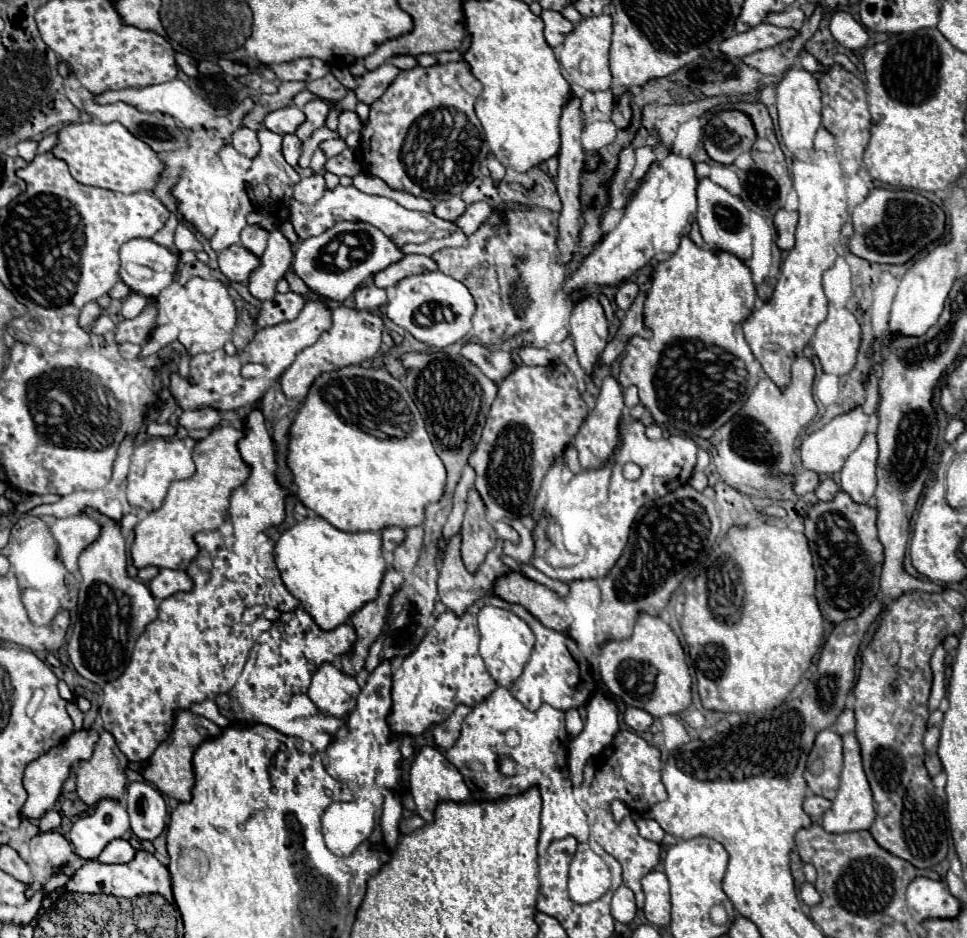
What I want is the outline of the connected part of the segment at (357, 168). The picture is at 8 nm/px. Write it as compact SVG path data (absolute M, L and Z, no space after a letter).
M348 148L344 152L340 152L338 156L328 158L328 162L326 162L324 168L328 172L336 174L336 176L350 176L350 178L354 178L354 176L358 176L362 172L360 162L354 158L352 150L348 150Z

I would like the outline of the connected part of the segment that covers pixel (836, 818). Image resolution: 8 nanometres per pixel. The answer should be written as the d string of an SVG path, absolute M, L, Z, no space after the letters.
M854 734L844 736L844 770L838 794L832 802L832 808L824 812L822 826L826 832L840 834L840 832L854 832L854 830L868 830L876 818L874 806L872 806L872 792L870 784L866 780L866 774L862 770L862 756L860 756L860 744Z

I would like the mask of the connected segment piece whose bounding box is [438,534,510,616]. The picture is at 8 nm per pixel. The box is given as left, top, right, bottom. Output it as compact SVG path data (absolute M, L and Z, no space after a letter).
M456 534L448 546L446 546L446 554L444 554L444 560L442 560L442 566L440 566L440 576L438 576L438 596L442 600L442 604L446 608L450 608L456 616L462 616L466 612L466 608L470 604L474 604L480 596L486 596L486 594L492 594L492 588L494 588L494 580L496 576L500 578L502 574L508 574L510 568L502 562L502 540L498 540L496 548L488 554L486 562L484 562L484 572L476 572L476 574L470 574L464 564L462 564L462 558L460 558L460 534Z

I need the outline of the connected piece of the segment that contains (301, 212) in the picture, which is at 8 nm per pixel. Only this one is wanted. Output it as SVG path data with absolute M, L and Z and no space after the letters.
M336 186L334 190L326 190L324 196L314 206L306 206L306 204L300 204L300 202L292 200L290 210L292 210L290 212L290 222L294 224L294 230L302 240L322 234L324 230L332 228L340 220L352 220L352 222L364 220L364 222L370 222L372 226L382 230L390 240L394 240L398 246L404 246L408 242L422 244L422 242L426 242L430 238L444 238L444 236L448 236L452 232L458 232L454 222L442 220L436 214L408 210L408 208L400 206L396 200L392 200L392 198L364 194L354 186Z

